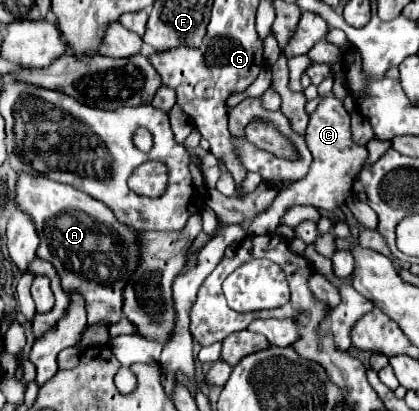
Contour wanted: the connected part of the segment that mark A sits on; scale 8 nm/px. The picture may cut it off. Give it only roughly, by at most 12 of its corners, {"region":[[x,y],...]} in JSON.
{"region":[[20,174],[16,206],[88,324],[122,318],[138,232],[72,186]]}

